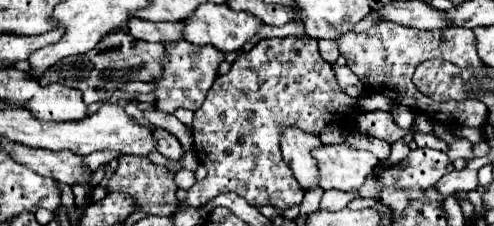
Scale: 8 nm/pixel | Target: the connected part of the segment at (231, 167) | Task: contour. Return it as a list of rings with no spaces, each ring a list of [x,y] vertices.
[[[306,36],[260,40],[250,52],[238,54],[228,74],[216,78],[214,86],[208,92],[206,102],[198,110],[198,120],[194,114],[194,124],[192,124],[194,150],[198,154],[198,160],[206,166],[208,176],[202,182],[196,182],[188,190],[188,198],[184,204],[178,204],[178,210],[188,206],[202,208],[208,200],[226,192],[234,192],[246,198],[246,202],[252,206],[270,204],[282,210],[300,206],[304,198],[304,190],[300,190],[300,184],[292,180],[292,170],[282,160],[280,132],[286,126],[294,126],[318,136],[324,130],[324,126],[338,124],[338,114],[340,114],[340,120],[346,122],[346,120],[354,120],[354,116],[358,116],[360,112],[362,108],[358,106],[358,100],[350,98],[338,88],[334,70],[328,62],[322,60],[316,40]]]

